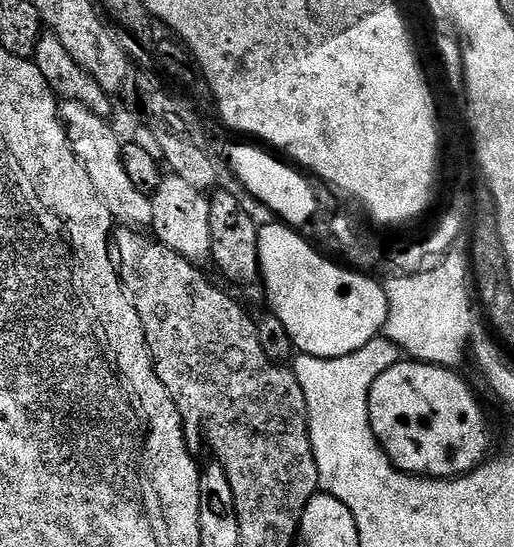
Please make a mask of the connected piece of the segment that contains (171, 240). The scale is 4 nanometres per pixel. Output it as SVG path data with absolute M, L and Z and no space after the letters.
M167 174L151 196L151 205L153 222L149 226L154 239L196 266L206 265L205 262L212 259L213 232L209 230L211 201L207 192L197 190L197 186L189 186L189 182L182 178Z

